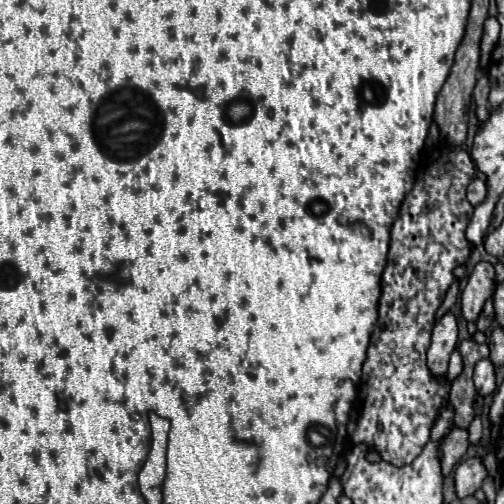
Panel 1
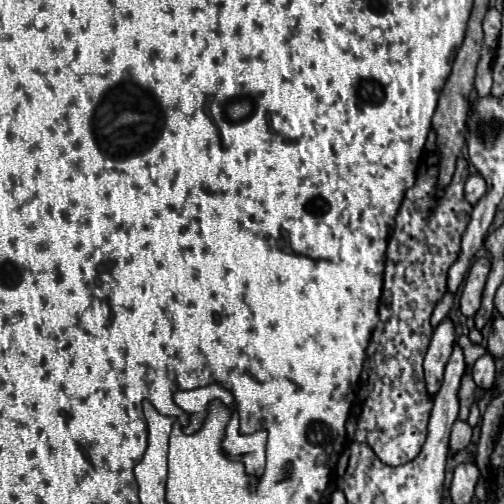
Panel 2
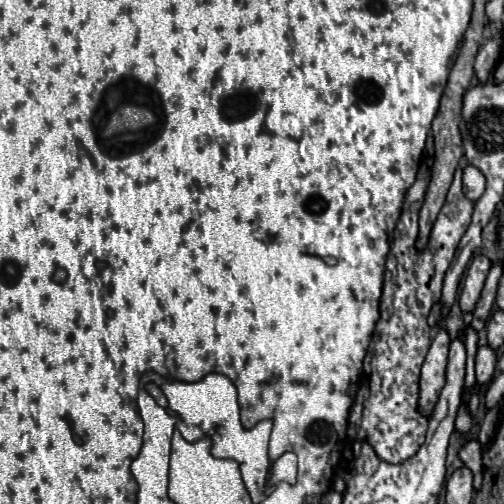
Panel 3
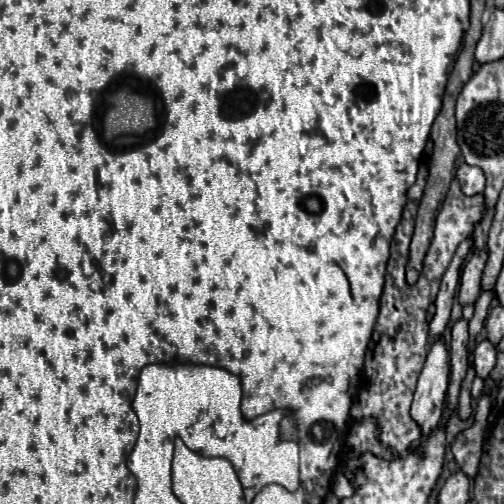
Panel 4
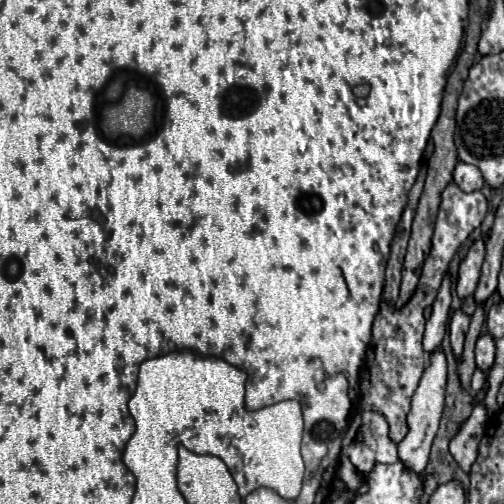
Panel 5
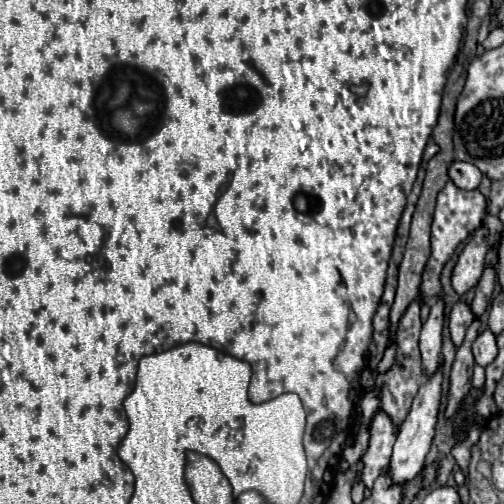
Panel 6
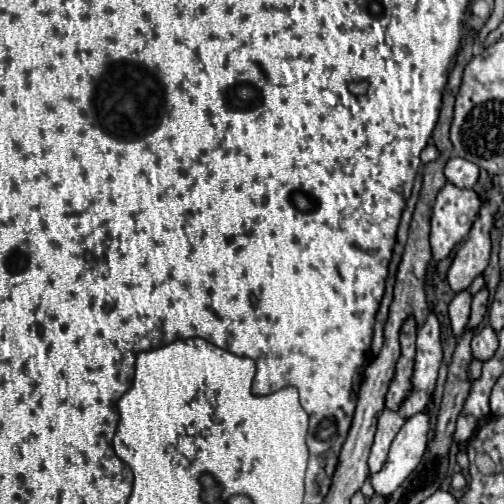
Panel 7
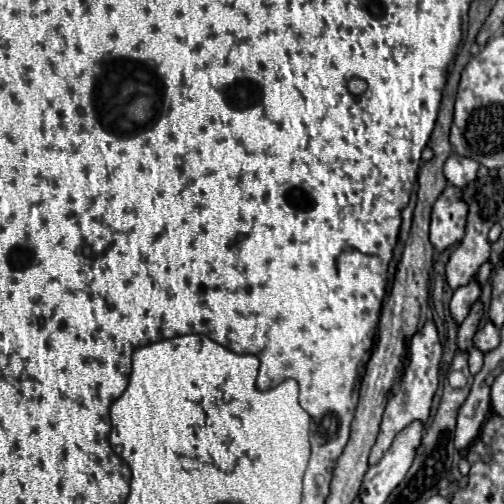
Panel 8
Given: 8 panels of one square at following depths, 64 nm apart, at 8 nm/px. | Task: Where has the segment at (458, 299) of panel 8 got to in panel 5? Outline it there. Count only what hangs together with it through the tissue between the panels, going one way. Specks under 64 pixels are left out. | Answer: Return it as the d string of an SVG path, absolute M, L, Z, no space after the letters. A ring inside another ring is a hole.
M456 310L452 320L450 320L450 344L452 344L452 352L454 352L458 362L462 358L464 336L468 332L468 324L470 324L470 316L466 316L462 310Z

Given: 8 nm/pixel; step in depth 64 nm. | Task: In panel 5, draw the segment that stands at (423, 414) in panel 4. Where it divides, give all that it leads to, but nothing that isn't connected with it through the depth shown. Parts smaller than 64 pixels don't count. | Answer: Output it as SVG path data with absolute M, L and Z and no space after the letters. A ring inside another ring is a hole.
M434 350L430 354L428 366L422 374L422 380L412 396L412 410L408 412L408 436L398 444L398 458L414 472L422 472L428 464L428 456L430 456L430 446L432 440L438 432L438 424L440 424L440 416L444 410L444 390L446 390L446 356L442 350Z

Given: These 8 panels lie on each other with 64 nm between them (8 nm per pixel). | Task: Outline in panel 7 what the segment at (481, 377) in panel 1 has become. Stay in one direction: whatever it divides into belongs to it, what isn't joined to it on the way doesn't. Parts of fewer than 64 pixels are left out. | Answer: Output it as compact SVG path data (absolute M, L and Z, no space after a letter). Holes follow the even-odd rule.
M486 326L486 328L482 328L480 332L474 334L474 338L472 338L472 354L474 354L476 360L486 362L496 354L496 350L498 350L498 336L490 326Z

